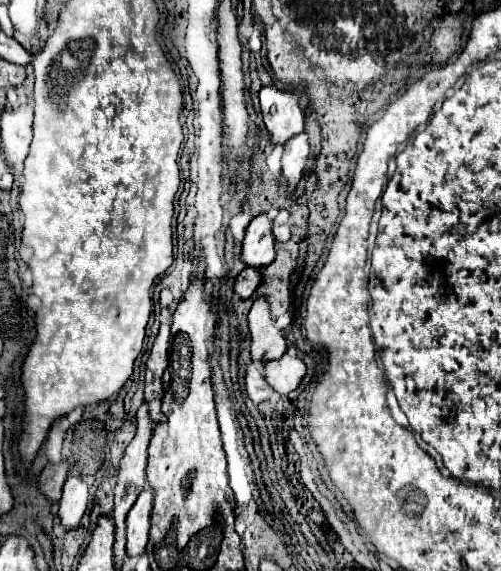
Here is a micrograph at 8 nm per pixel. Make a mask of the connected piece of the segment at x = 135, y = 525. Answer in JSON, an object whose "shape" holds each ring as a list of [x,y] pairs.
{"shape":[[[145,488],[127,516],[127,554],[143,554],[149,540],[151,528],[151,510],[153,510],[153,490]]]}

